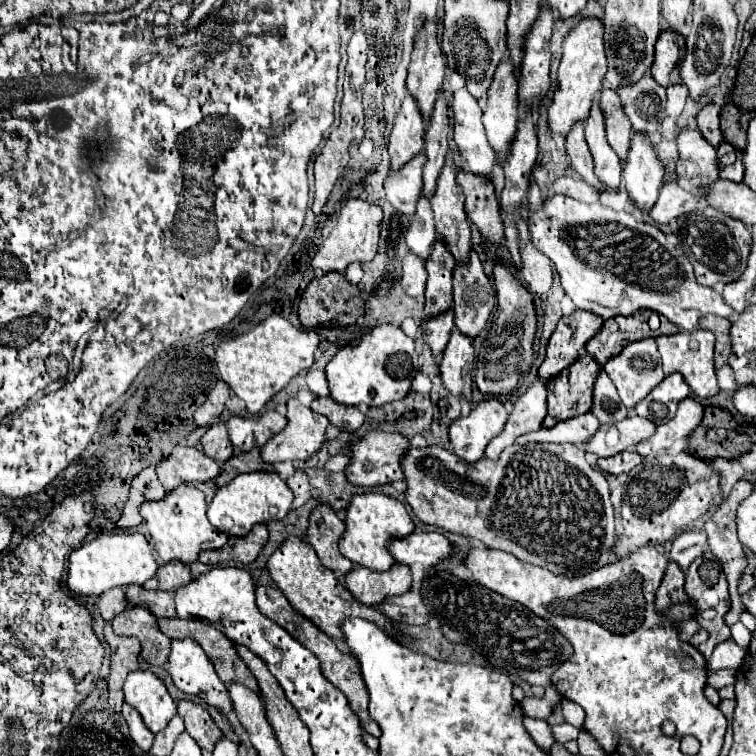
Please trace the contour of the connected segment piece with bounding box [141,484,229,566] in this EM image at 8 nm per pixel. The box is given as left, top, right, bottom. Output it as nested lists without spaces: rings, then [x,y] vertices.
[[[181,484],[177,490],[169,492],[165,500],[145,502],[141,506],[141,516],[145,518],[149,534],[155,540],[155,550],[157,550],[161,562],[179,560],[185,566],[189,566],[189,564],[197,562],[197,558],[203,550],[223,548],[223,544],[227,544],[227,540],[229,540],[227,534],[219,532],[217,528],[213,528],[213,524],[209,524],[205,496],[193,484]]]

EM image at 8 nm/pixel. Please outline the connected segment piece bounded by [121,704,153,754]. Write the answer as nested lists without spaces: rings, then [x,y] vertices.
[[[123,704],[121,714],[123,714],[123,718],[125,718],[127,724],[129,724],[129,732],[131,732],[133,742],[135,742],[145,754],[149,754],[149,750],[151,750],[151,746],[153,746],[153,734],[151,734],[151,732],[147,730],[147,726],[143,724],[139,712],[137,712],[133,706]]]

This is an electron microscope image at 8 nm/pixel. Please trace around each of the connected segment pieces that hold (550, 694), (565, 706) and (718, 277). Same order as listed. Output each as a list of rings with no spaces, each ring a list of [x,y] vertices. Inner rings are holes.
[[[553,686],[547,688],[543,698],[523,698],[521,700],[521,708],[523,708],[525,716],[541,718],[541,720],[545,720],[551,714],[553,704],[559,704],[559,694],[555,692]],[[553,700],[557,700],[557,702],[553,702]]]
[[[561,698],[561,712],[563,712],[563,718],[565,722],[573,724],[575,728],[583,728],[583,718],[585,718],[585,712],[575,704],[575,702],[569,702],[567,698]]]
[[[705,208],[701,212],[691,212],[683,218],[677,228],[679,246],[683,254],[695,268],[695,276],[703,286],[715,286],[719,282],[727,284],[735,280],[747,266],[747,256],[751,252],[751,234],[743,222],[719,214],[715,208]]]

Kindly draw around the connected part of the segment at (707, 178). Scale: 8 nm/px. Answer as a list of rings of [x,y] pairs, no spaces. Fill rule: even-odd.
[[[681,130],[677,136],[679,160],[677,176],[695,180],[697,184],[713,184],[719,178],[717,150],[701,136],[699,130]]]

